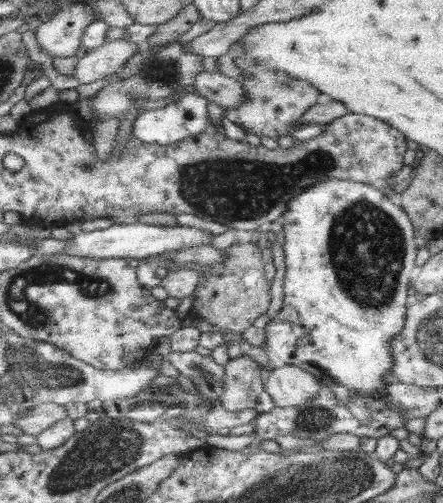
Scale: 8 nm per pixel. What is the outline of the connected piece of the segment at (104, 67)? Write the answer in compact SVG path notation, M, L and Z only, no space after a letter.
M130 40L108 41L94 50L87 51L83 58L77 60L74 77L80 84L102 80L121 70L140 48L140 44L132 44Z

